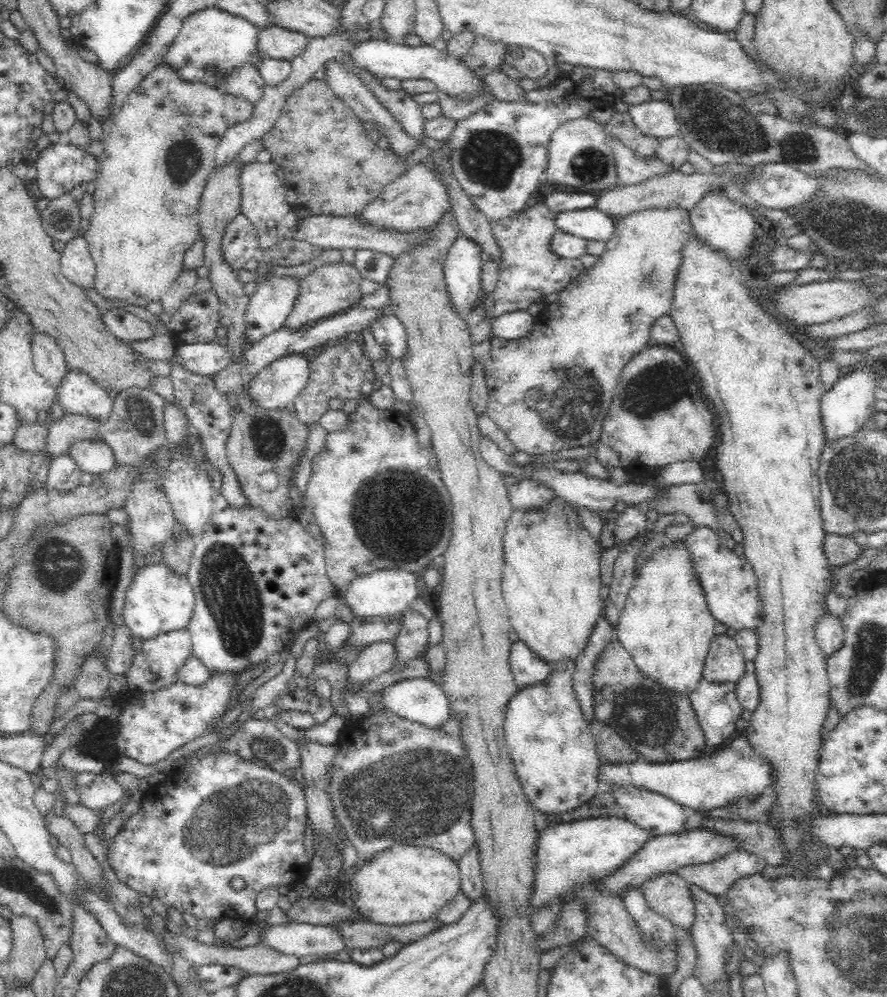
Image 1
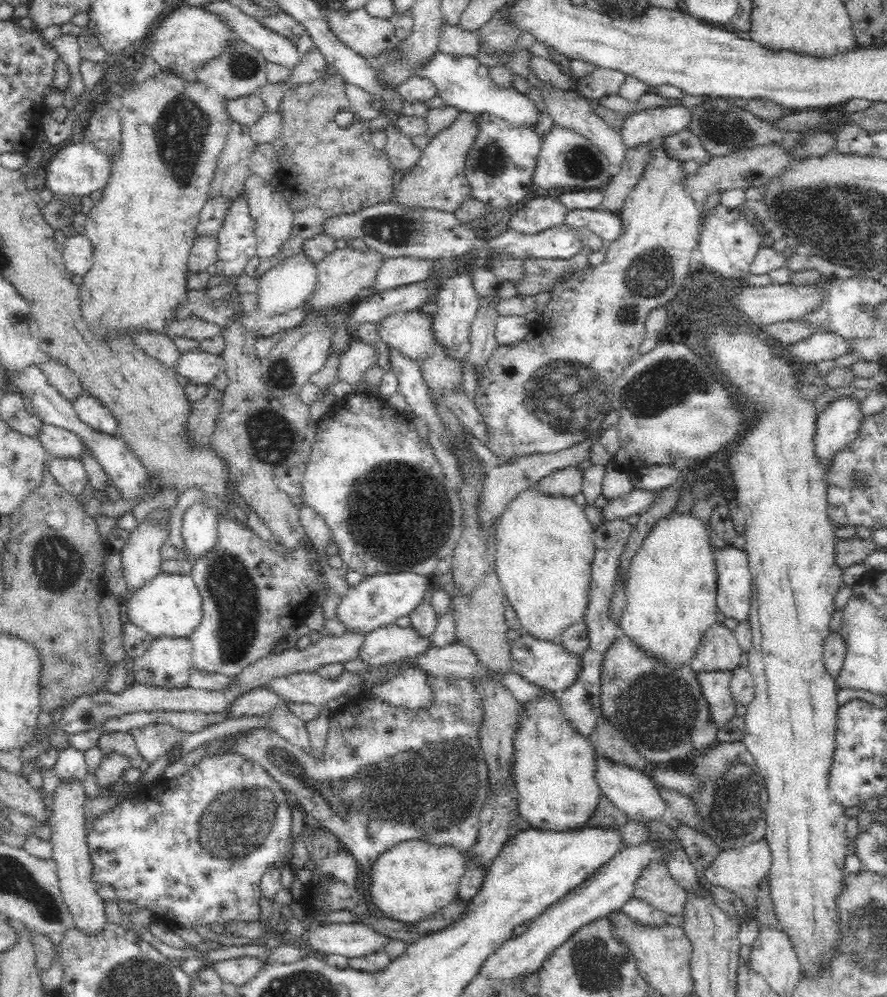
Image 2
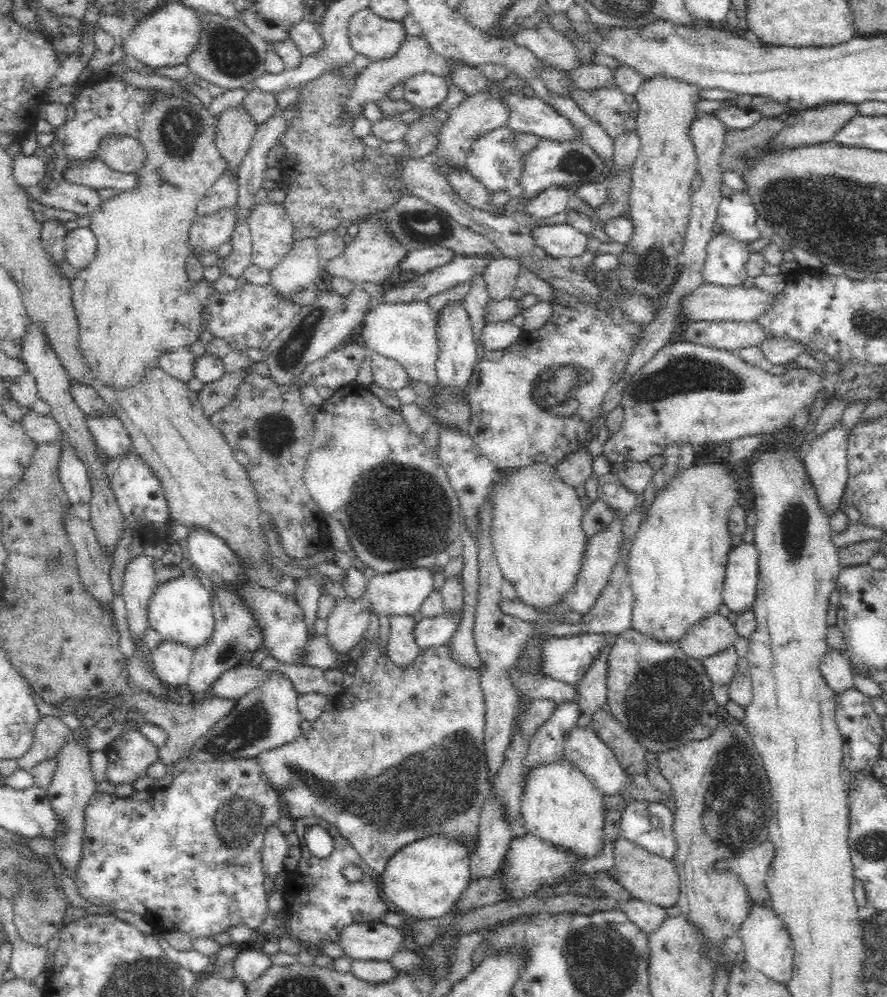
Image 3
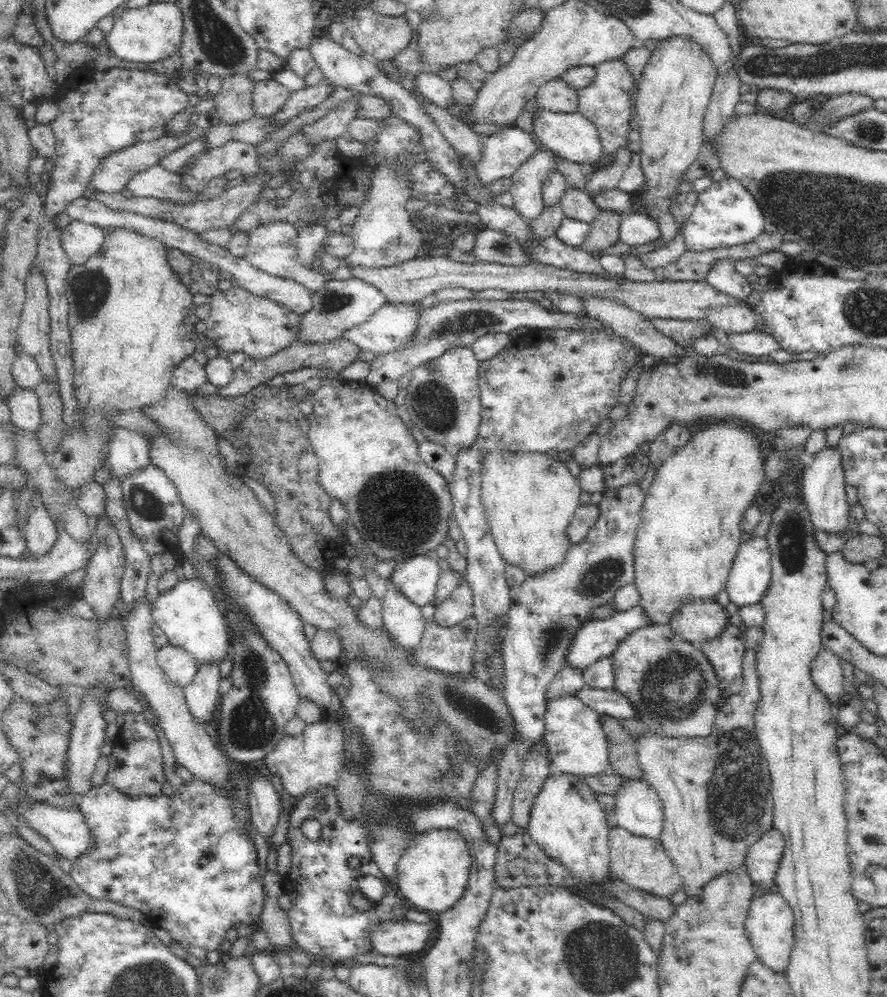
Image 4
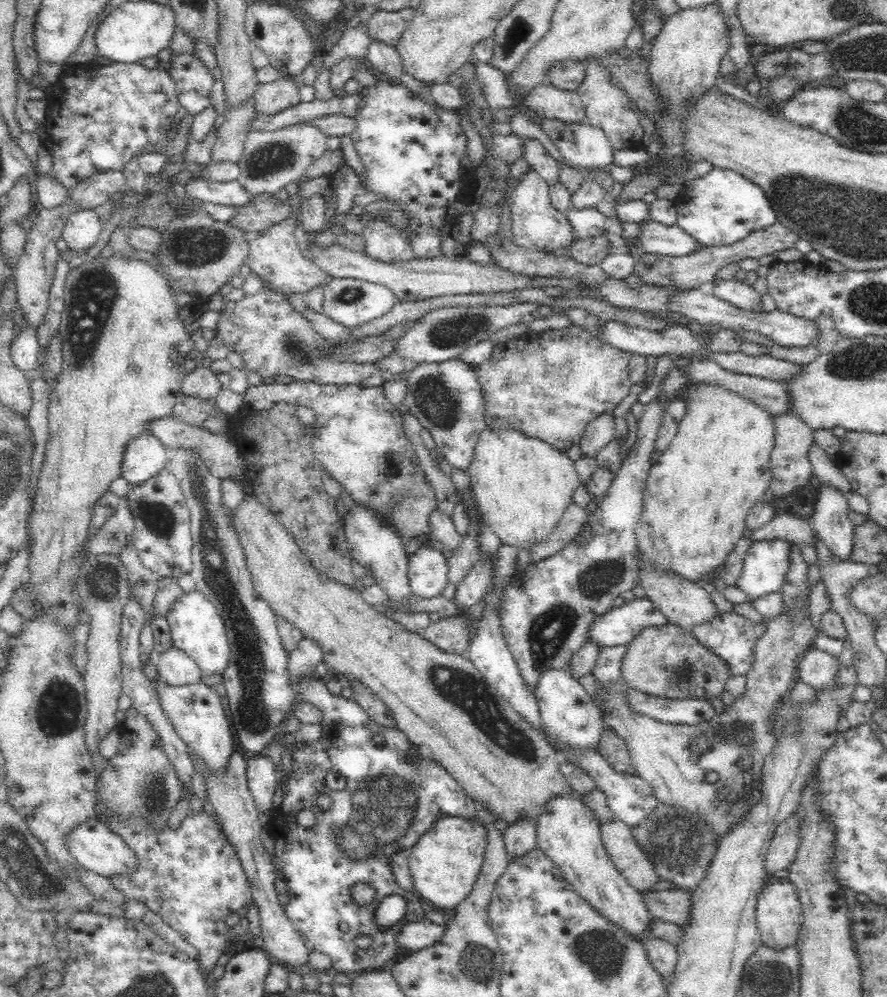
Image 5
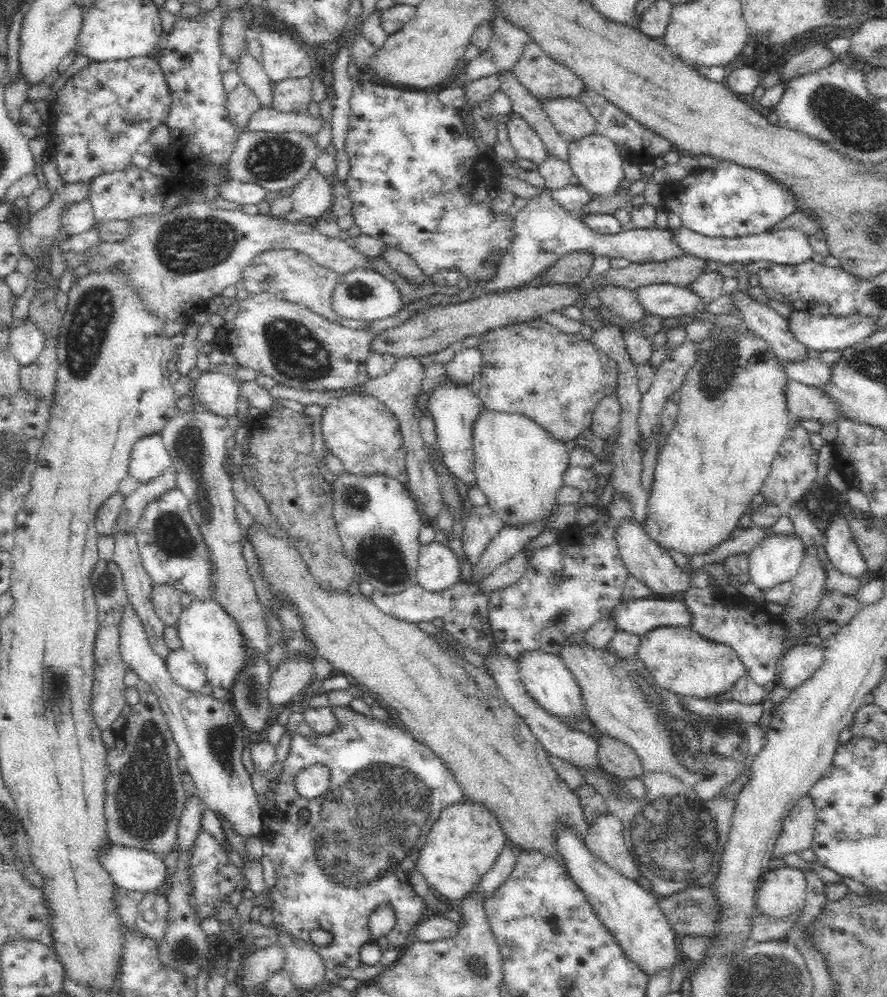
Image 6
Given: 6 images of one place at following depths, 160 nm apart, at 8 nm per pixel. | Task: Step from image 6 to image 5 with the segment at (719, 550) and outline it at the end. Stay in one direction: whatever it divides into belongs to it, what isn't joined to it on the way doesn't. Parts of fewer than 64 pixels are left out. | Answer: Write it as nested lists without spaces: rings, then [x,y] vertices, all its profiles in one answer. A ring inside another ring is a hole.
[[[780,513],[764,526],[754,529],[750,539],[752,541],[780,539],[796,544],[804,543],[813,548],[817,541],[815,538],[815,532],[810,528],[808,521],[790,513]]]

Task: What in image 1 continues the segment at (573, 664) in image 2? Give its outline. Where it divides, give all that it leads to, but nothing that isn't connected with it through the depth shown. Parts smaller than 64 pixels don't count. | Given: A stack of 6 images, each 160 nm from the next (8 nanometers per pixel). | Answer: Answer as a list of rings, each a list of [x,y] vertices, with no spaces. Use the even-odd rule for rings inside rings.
[[[520,639],[511,643],[509,665],[518,688],[544,682],[554,670],[554,666],[538,659],[538,655],[534,655],[534,651],[530,651]]]

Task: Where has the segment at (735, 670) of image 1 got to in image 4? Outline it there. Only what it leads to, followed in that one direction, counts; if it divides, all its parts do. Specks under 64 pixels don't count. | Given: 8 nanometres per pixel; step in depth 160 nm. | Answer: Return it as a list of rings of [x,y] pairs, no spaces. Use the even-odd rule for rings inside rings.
[[[694,599],[680,607],[669,622],[671,629],[694,646],[720,636],[730,623],[726,610],[714,599]]]

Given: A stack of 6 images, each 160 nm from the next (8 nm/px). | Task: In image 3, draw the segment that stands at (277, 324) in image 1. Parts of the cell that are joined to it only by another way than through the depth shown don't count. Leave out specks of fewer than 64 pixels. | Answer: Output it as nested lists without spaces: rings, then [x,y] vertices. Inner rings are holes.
[[[315,238],[294,241],[292,250],[269,271],[268,284],[278,299],[291,300],[293,293],[314,287],[321,265]]]

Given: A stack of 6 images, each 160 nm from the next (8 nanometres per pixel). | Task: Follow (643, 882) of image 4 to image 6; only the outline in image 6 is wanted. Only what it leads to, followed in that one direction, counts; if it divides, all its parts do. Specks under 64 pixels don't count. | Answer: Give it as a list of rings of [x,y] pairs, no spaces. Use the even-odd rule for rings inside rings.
[[[602,814],[594,823],[589,824],[585,840],[594,857],[606,862],[620,875],[636,881],[644,874],[632,857],[624,834],[622,821],[616,815]]]

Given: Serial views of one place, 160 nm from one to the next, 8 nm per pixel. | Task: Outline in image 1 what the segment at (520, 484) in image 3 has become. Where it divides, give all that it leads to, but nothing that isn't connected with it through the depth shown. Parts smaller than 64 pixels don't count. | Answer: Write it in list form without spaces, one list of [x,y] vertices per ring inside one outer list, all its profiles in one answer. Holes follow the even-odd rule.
[[[549,506],[511,512],[503,538],[504,566],[501,578],[511,629],[516,631],[518,639],[526,643],[530,651],[534,651],[534,655],[538,655],[538,659],[552,666],[572,661],[576,664],[589,644],[590,635],[604,608],[600,583],[600,547],[585,527],[558,517],[558,512],[559,509]]]

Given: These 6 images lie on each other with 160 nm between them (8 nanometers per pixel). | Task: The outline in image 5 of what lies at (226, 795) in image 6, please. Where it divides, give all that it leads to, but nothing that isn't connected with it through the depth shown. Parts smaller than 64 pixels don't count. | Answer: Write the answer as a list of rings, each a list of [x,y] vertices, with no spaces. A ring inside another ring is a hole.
[[[160,680],[155,688],[159,694],[162,710],[176,729],[179,737],[199,756],[207,770],[213,772],[226,772],[226,760],[228,756],[237,750],[231,723],[226,708],[226,702],[222,700],[215,687],[207,685],[202,680],[196,684],[186,686],[170,686]]]

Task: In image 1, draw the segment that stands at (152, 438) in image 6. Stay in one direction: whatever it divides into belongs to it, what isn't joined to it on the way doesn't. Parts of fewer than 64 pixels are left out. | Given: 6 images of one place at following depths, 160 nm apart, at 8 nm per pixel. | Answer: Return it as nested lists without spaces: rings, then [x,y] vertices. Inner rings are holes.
[[[67,368],[66,375],[61,379],[57,389],[57,401],[63,410],[72,414],[85,414],[95,418],[101,424],[106,420],[112,408],[112,398],[102,386],[94,383],[94,379],[84,371],[76,371],[75,368]]]

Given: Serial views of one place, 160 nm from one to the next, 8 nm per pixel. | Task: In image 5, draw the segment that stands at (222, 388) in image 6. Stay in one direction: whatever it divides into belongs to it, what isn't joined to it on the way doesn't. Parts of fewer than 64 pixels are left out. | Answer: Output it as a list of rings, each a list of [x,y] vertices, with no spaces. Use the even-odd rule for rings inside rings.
[[[200,364],[192,370],[181,383],[181,393],[198,399],[208,399],[216,401],[220,382],[216,374],[210,368],[202,367]]]

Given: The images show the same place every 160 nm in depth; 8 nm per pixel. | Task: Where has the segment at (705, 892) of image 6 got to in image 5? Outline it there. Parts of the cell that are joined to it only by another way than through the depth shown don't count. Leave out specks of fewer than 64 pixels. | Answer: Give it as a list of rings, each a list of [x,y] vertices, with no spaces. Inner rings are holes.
[[[664,890],[640,891],[646,903],[648,914],[653,919],[684,927],[690,920],[690,891]]]

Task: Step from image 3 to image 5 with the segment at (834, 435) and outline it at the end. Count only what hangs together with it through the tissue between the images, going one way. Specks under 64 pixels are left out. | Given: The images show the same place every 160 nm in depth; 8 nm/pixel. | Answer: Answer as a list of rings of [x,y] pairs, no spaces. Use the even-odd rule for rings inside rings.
[[[820,481],[808,523],[815,536],[826,544],[833,556],[842,561],[848,559],[854,544],[856,526],[848,517],[849,512],[846,495],[827,482]]]

